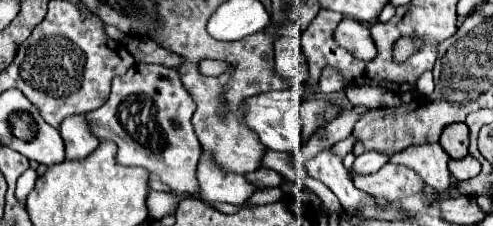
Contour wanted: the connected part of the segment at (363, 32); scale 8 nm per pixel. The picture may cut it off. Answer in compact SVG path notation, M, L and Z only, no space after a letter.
M344 17L334 31L334 41L338 47L352 53L356 59L368 61L368 59L376 57L376 47L370 37L370 31L360 21Z

